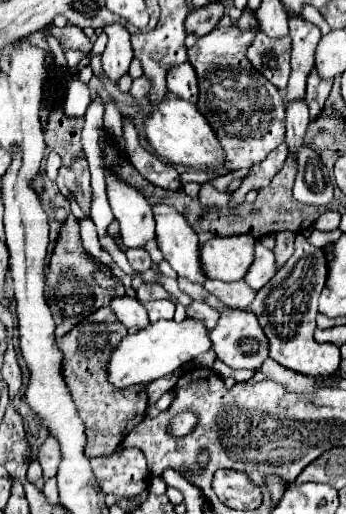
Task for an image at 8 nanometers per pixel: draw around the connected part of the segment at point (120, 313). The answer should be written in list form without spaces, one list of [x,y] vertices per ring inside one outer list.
[[[116,297],[110,305],[118,317],[118,321],[122,321],[128,329],[130,327],[138,327],[138,329],[144,329],[146,325],[150,325],[148,321],[148,313],[144,309],[144,305],[138,301],[138,299],[132,299],[132,297]]]

